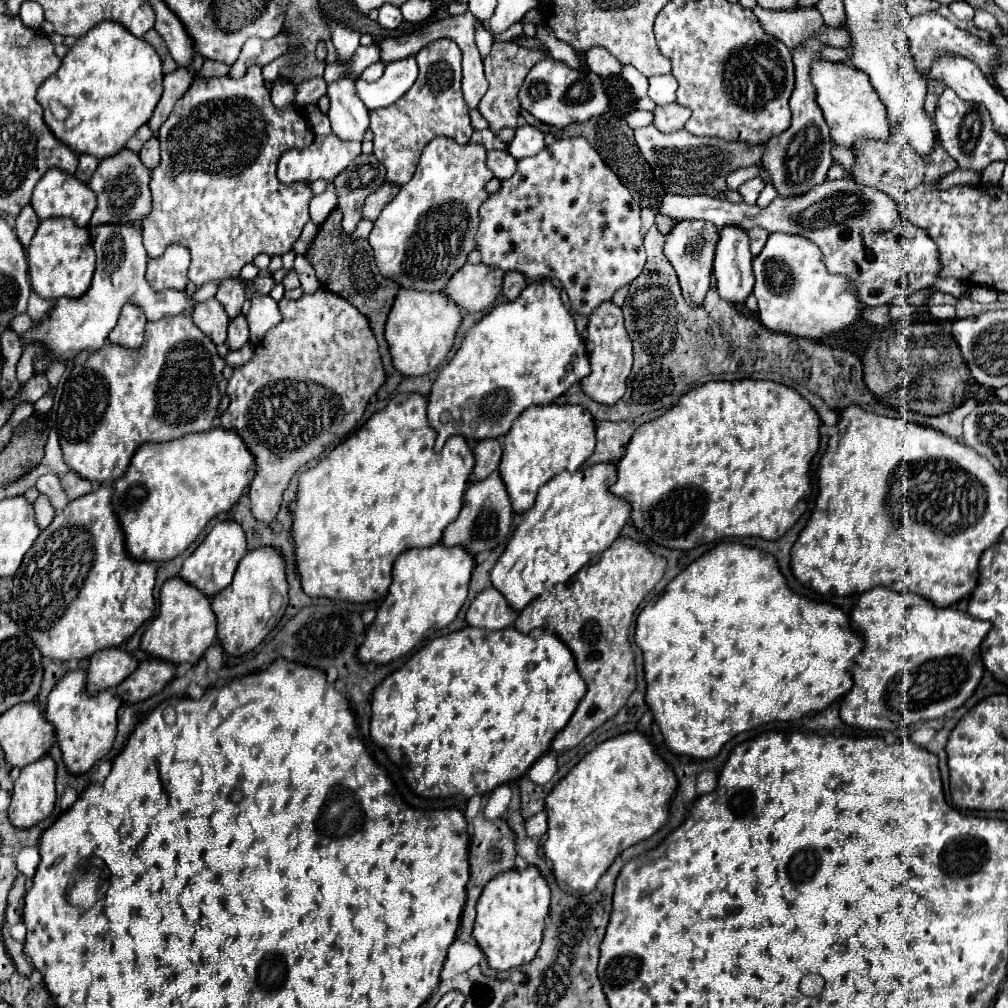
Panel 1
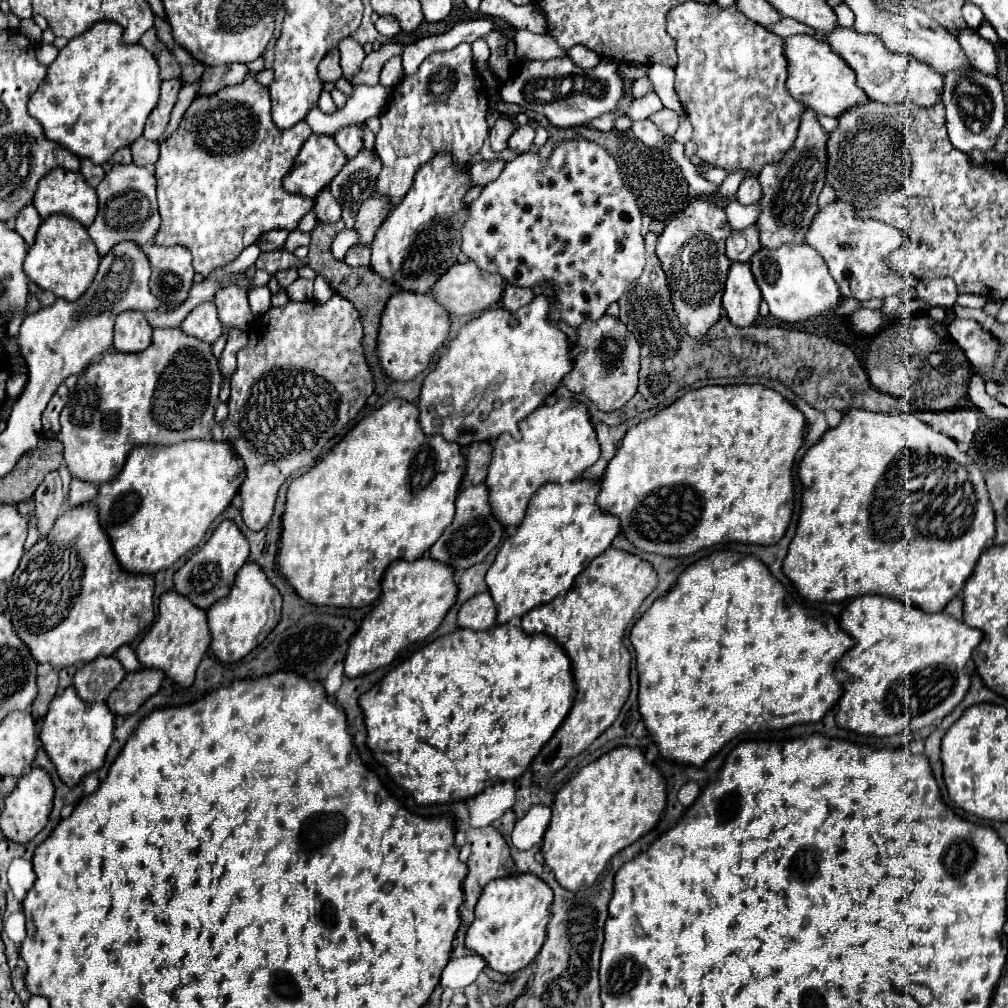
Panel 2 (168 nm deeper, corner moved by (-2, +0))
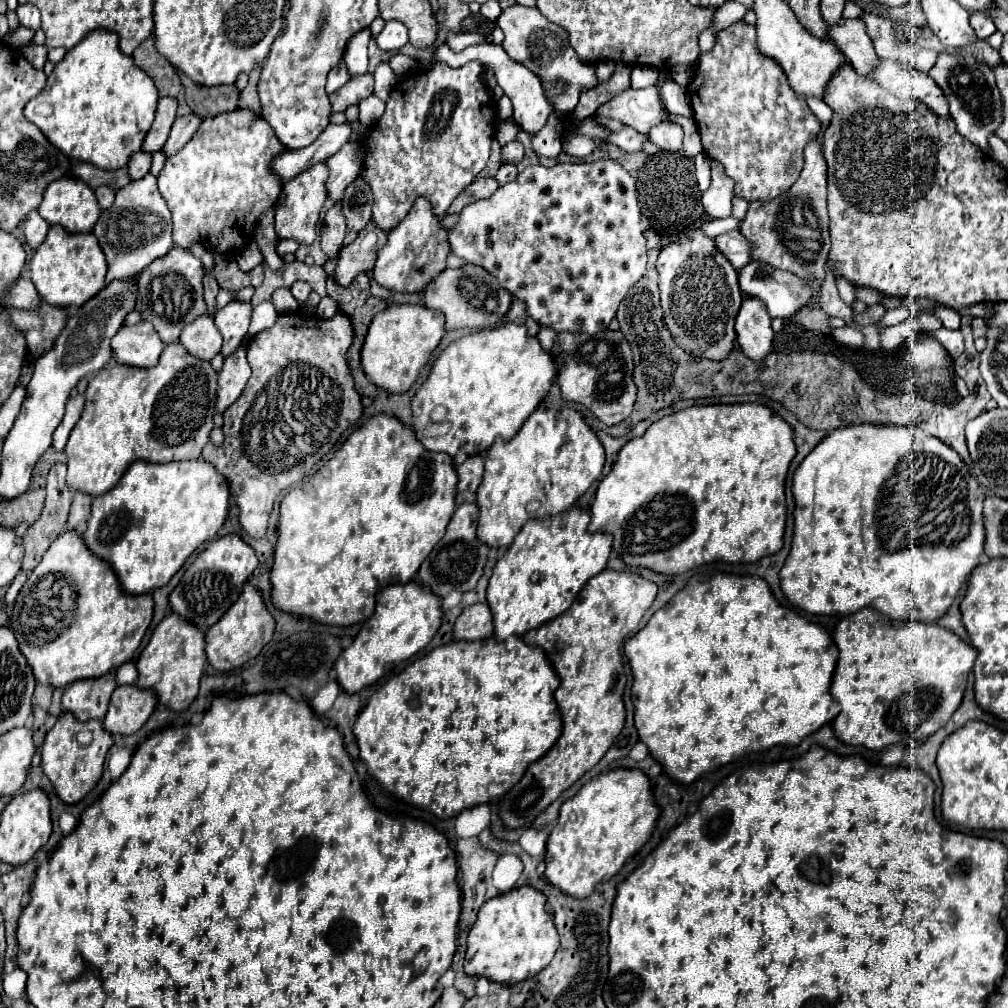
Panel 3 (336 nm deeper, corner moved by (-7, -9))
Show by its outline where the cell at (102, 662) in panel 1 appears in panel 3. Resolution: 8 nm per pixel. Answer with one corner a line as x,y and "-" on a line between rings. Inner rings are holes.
112,673
98,677
96,681
74,681
62,695
62,711
72,713
78,721
102,719
114,689
116,681

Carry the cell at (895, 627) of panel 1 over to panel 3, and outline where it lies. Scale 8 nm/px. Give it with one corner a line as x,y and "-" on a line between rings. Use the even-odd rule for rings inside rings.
868,607
844,617
836,625
832,641
838,647
838,661
832,675
830,693
840,705
840,713
832,723
834,735
846,745
866,747
872,751
880,751
886,745
900,741
924,741
942,729
962,703
968,671
976,659
974,647
936,623
926,625
890,621

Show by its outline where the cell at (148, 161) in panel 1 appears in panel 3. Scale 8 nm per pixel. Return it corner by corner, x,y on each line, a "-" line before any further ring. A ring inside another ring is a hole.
144,151
134,153
130,157
130,161
128,161
128,175
130,175
130,179
142,179
150,171
150,161
152,161
152,155
148,155

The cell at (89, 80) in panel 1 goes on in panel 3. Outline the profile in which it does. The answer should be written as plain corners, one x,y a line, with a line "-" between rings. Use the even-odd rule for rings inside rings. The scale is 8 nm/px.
92,31
76,47
72,47
60,63
54,65
46,79
46,87
24,107
24,117
34,123
64,155
88,161
100,169
120,169
126,167
132,153
140,151
146,131
154,121
156,103
158,91
152,79
134,65
132,57
120,53
116,33

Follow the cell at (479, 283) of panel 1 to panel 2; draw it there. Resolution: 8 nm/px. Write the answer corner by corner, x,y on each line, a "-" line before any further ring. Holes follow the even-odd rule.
469,260
467,264
453,264
433,288
433,296
447,308
447,312
455,316
479,314
487,308
493,308
501,300
501,292
503,292
503,278
497,274
493,276
483,272
473,260

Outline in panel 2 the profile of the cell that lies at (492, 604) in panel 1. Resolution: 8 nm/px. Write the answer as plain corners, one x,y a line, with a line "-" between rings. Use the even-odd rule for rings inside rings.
481,592
473,598
469,598
459,614
457,614
457,624
461,628
471,628
471,630
487,630
497,624
497,606
491,598
489,592

